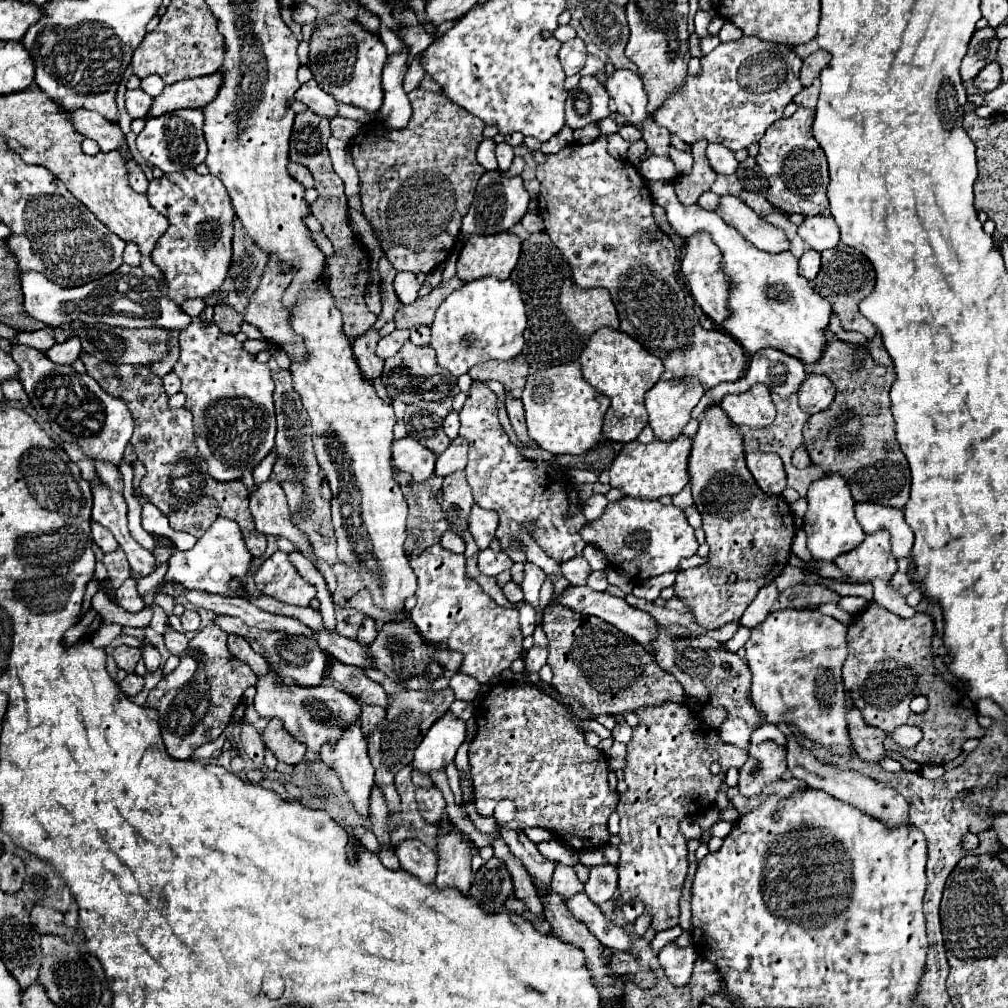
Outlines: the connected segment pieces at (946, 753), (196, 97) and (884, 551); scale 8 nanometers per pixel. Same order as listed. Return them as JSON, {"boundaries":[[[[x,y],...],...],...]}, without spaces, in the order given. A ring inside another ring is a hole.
{"boundaries":[[[[871,601],[861,609],[853,625],[847,629],[849,657],[843,663],[843,683],[851,691],[853,705],[861,711],[867,725],[887,733],[885,749],[893,749],[919,765],[935,763],[943,765],[961,753],[967,739],[981,739],[985,729],[977,723],[975,703],[949,685],[933,665],[931,639],[935,635],[933,617],[927,613],[915,613],[903,619],[885,607]],[[935,669],[935,675],[933,675]],[[925,695],[929,707],[923,713],[913,713],[909,703],[913,697]],[[901,725],[917,725],[923,729],[923,739],[915,747],[899,747],[891,735]]],[[[221,71],[209,77],[197,77],[189,81],[181,81],[175,85],[167,85],[161,95],[153,99],[153,107],[147,117],[159,117],[177,109],[201,109],[205,103],[217,95],[221,85]]],[[[889,531],[867,535],[861,545],[835,559],[835,565],[849,581],[871,583],[877,577],[891,579],[897,571],[897,559],[891,553]]]]}

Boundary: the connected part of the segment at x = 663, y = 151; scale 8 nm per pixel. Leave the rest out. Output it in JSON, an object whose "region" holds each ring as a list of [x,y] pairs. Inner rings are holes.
{"region":[[[649,115],[649,119],[645,119],[645,123],[641,127],[637,127],[643,133],[643,141],[647,143],[649,151],[653,151],[653,155],[669,155],[669,131],[665,131],[665,127],[653,123],[653,117]]]}

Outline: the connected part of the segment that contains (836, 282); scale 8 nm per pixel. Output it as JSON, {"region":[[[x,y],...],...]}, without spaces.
{"region":[[[839,243],[837,247],[829,249],[829,251],[823,251],[821,253],[821,271],[815,279],[815,291],[829,299],[833,303],[833,313],[841,319],[841,325],[845,331],[857,331],[857,333],[863,333],[867,339],[873,339],[875,335],[875,327],[871,321],[867,321],[861,313],[859,313],[859,301],[863,297],[867,297],[871,293],[875,285],[875,271],[873,271],[873,265],[869,263],[869,259],[859,253],[857,249],[851,249],[843,243]]]}

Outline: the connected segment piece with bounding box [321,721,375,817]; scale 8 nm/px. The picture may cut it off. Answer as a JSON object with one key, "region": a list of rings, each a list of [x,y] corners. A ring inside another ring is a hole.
{"region":[[[357,721],[353,727],[347,727],[343,731],[343,737],[337,743],[321,747],[321,759],[333,771],[339,773],[339,777],[343,781],[343,787],[345,787],[355,811],[361,813],[363,817],[367,817],[369,815],[369,793],[371,793],[371,787],[373,787],[375,779],[373,779],[373,765],[371,765],[371,759],[367,755],[367,739],[361,733],[361,723]]]}

